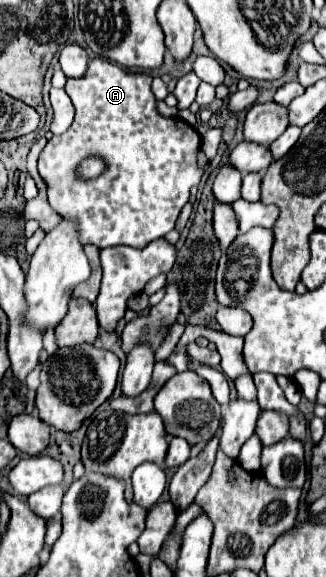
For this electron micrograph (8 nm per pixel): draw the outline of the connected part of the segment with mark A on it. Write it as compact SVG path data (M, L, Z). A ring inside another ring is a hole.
M94 58L82 78L68 78L66 94L70 96L76 118L68 132L52 136L38 158L38 172L48 184L48 202L56 214L76 224L82 244L94 244L100 250L108 246L134 246L144 248L152 240L166 236L174 230L182 206L188 202L190 188L196 186L204 174L198 164L200 134L182 118L164 118L156 110L156 100L150 90L152 76L144 72L128 72L118 64L104 58ZM88 156L100 156L108 168L94 180L80 180L74 176L76 166Z

